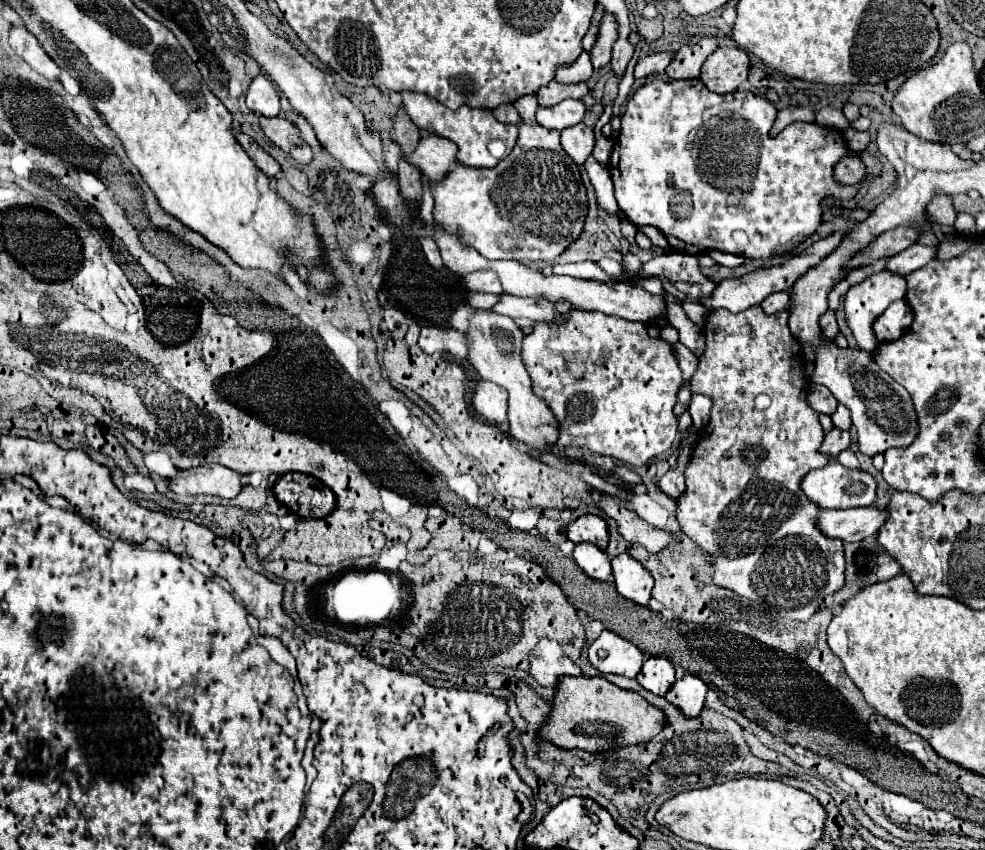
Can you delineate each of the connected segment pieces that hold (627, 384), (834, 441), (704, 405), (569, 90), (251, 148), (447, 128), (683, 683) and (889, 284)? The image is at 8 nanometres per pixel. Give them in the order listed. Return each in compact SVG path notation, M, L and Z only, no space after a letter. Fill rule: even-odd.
M577 309L563 325L537 323L533 333L523 339L523 363L531 375L533 391L537 397L547 401L559 421L561 435L557 445L587 447L593 453L609 455L631 467L643 467L649 459L671 449L677 437L677 417L673 413L673 405L677 403L681 369L671 345L663 339L651 339L643 323ZM567 355L585 357L585 373L581 379L569 377L565 365ZM587 435L595 435L595 445L573 445L575 439Z
M833 427L833 429L825 435L825 439L823 439L819 451L821 451L823 455L837 457L843 449L849 447L849 443L851 443L851 441L849 441L849 431L841 431L841 429Z
M693 395L693 397L691 397L691 405L689 405L689 413L691 413L691 417L693 417L695 429L701 429L701 427L709 421L711 399L705 397L705 395Z
M551 81L549 85L545 85L543 89L537 91L537 99L539 99L539 107L553 107L563 99L581 99L587 91L589 89L585 83L563 85L563 83Z
M239 133L239 135L237 135L237 141L239 141L241 147L247 151L247 155L253 159L253 163L255 163L267 177L277 177L277 175L281 173L281 165L279 165L271 155L267 155L249 135Z
M405 91L401 95L403 95L403 107L409 113L409 117L413 119L413 123L423 131L429 131L429 133L435 133L439 137L453 141L459 147L457 161L465 167L485 167L485 169L495 167L507 156L507 151L511 151L515 147L517 127L499 123L491 111L471 109L467 105L453 111L453 109L441 105L439 101L427 97L423 93L407 93Z
M685 675L683 679L675 681L675 685L671 687L671 691L665 695L665 699L675 705L685 717L699 717L699 713L703 711L703 701L707 695L709 687L695 675Z
M889 271L875 273L875 275L871 275L871 277L867 277L861 285L855 285L855 287L851 287L851 289L847 291L845 301L843 301L843 303L845 303L845 315L847 315L847 323L849 323L849 327L851 327L851 331L853 331L853 335L855 335L855 339L857 339L857 343L859 343L861 349L873 351L873 349L879 345L879 341L877 341L877 337L875 337L875 333L873 333L873 321L875 321L893 301L903 299L905 293L907 293L905 277L893 275L893 273L889 273Z

